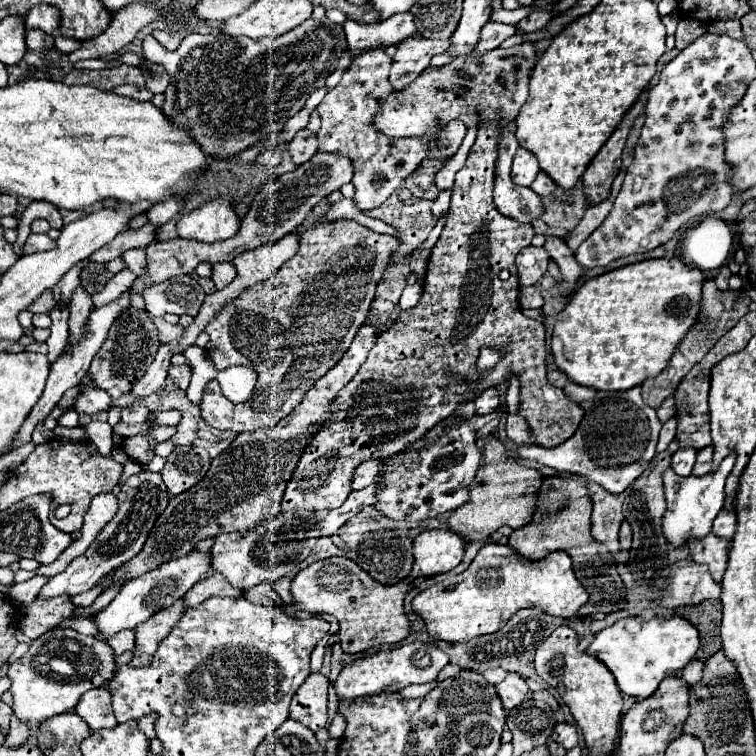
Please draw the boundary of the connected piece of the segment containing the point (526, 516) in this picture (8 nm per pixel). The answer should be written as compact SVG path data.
M488 437L486 441L480 443L482 447L482 469L478 469L476 473L476 479L474 479L474 485L470 487L470 503L454 509L448 517L448 527L456 533L460 533L464 537L464 541L478 541L478 539L484 539L488 535L492 535L496 529L500 529L502 525L508 525L512 529L518 529L526 523L532 521L532 515L536 513L536 507L538 507L538 491L542 487L542 473L536 471L536 469L530 469L526 465L520 465L516 463L516 457L508 453L508 449L494 437Z

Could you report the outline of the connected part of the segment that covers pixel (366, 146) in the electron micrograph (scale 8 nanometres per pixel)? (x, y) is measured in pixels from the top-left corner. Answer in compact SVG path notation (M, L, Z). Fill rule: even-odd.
M374 49L358 57L352 67L344 73L338 87L328 91L324 101L318 105L318 115L322 119L322 127L318 131L318 149L338 153L348 157L354 163L354 187L356 187L356 209L370 211L380 207L400 185L402 181L422 163L428 151L431 136L425 138L391 138L378 133L374 129L374 113L378 105L386 101L392 85L388 81L392 59L384 53L384 49Z

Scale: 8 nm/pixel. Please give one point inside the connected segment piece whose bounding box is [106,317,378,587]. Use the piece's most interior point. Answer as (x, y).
(245, 484)

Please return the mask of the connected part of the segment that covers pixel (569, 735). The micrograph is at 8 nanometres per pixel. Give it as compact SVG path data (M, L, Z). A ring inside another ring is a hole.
M558 723L554 727L554 733L552 733L552 739L560 745L564 745L566 749L572 749L578 745L578 733L576 733L576 727L574 725L568 725L568 723Z

